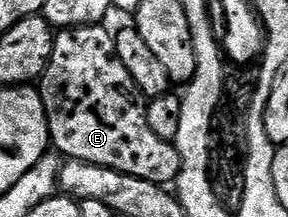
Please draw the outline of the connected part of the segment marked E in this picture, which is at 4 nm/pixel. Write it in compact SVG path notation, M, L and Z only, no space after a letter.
M82 24L79 28L62 29L56 35L51 60L39 77L37 87L45 106L51 144L56 153L68 160L89 162L133 178L145 178L145 182L171 186L178 181L181 170L179 152L172 141L162 140L153 134L147 117L148 99L141 94L137 82L133 82L129 70L125 70L124 63L117 56L114 35L110 31L107 33L103 26Z

